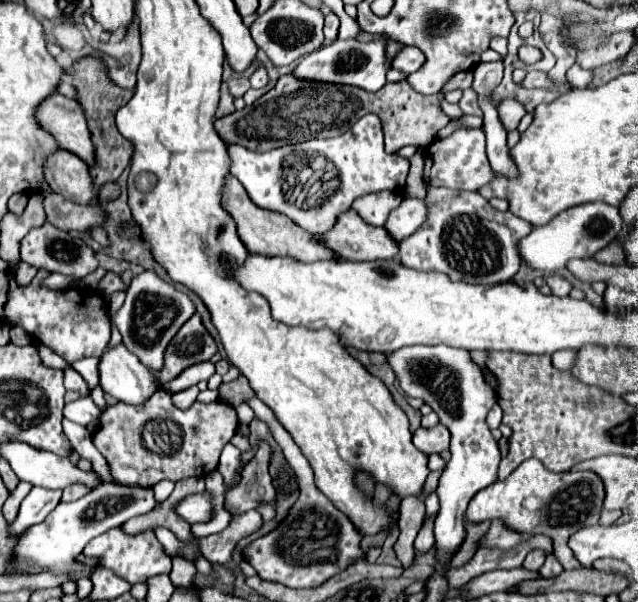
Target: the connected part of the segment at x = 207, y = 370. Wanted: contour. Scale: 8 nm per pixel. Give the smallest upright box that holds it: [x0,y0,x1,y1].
[162,362,214,394]

